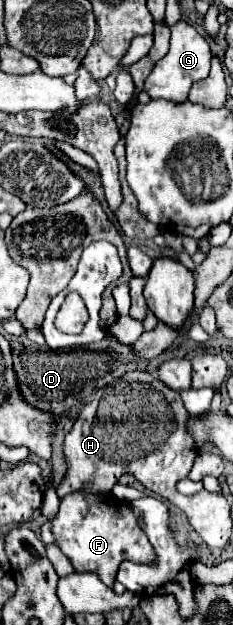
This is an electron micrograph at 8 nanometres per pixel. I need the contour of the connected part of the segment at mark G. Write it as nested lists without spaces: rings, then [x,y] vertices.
[[[180,19],[176,25],[170,27],[170,49],[168,53],[154,65],[152,73],[144,81],[144,91],[152,99],[168,99],[174,97],[172,101],[182,103],[186,101],[186,95],[192,87],[192,83],[205,79],[210,72],[212,51],[208,47],[208,41],[192,27],[192,23]]]

